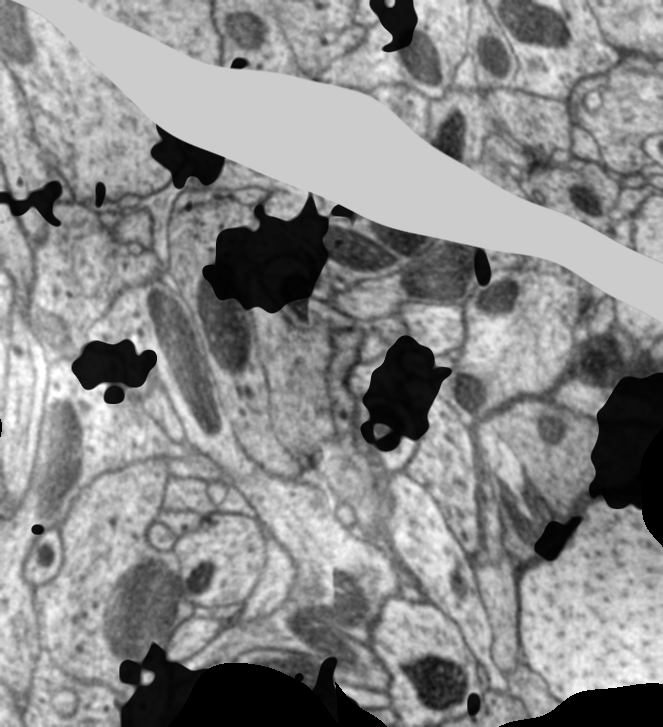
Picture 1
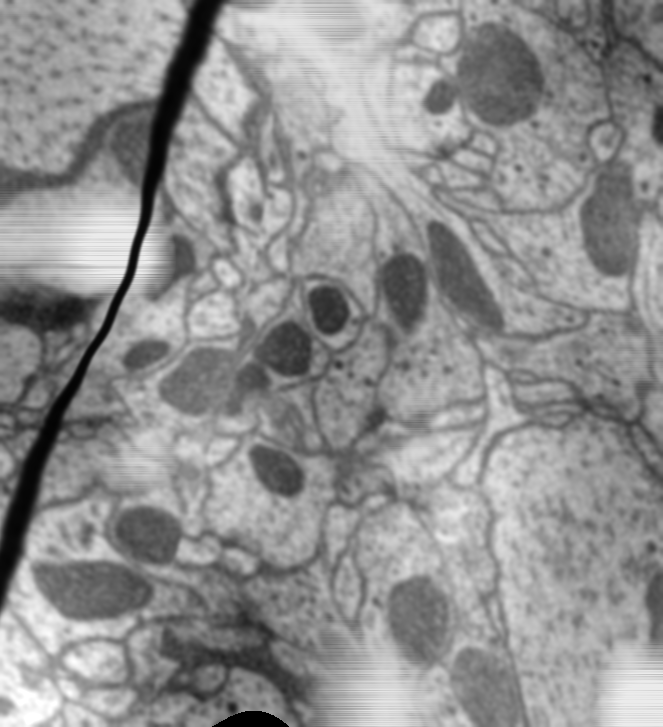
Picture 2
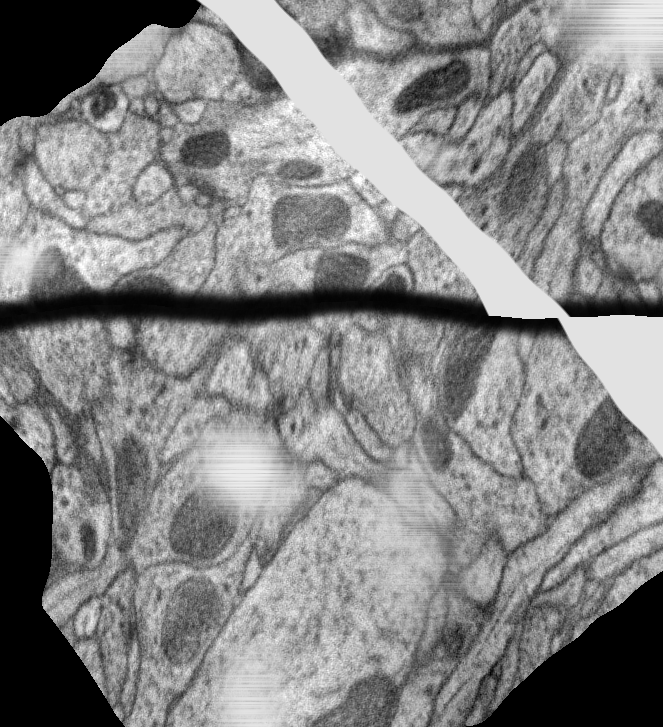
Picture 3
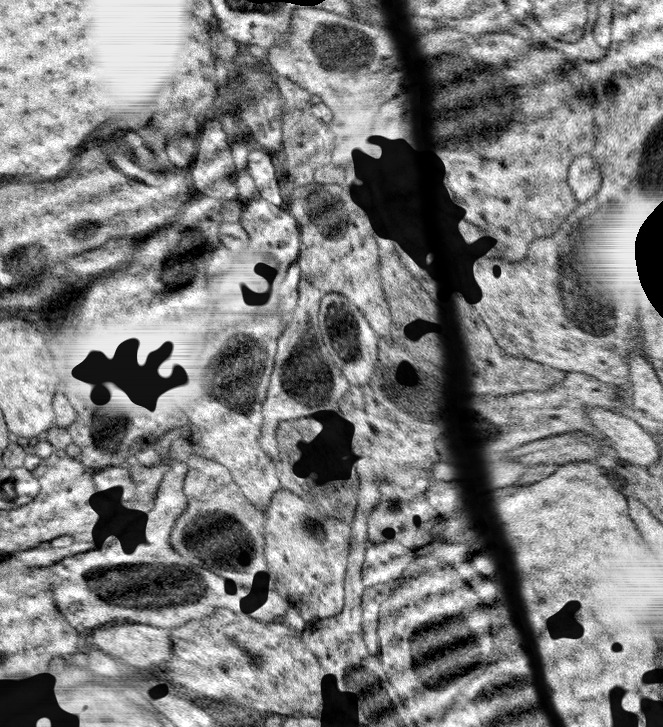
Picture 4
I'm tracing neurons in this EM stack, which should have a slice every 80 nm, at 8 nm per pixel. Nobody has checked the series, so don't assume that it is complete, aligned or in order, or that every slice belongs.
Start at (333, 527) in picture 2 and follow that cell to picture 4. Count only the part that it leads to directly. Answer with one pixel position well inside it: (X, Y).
(384, 563)

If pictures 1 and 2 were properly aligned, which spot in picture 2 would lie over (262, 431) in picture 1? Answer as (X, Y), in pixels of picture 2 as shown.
(380, 214)

